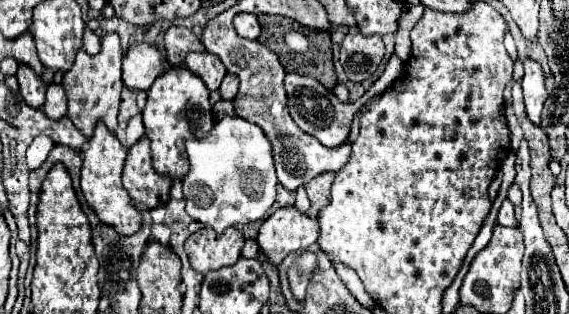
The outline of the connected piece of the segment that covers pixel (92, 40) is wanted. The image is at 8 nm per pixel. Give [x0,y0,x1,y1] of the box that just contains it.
[83,27,99,53]

